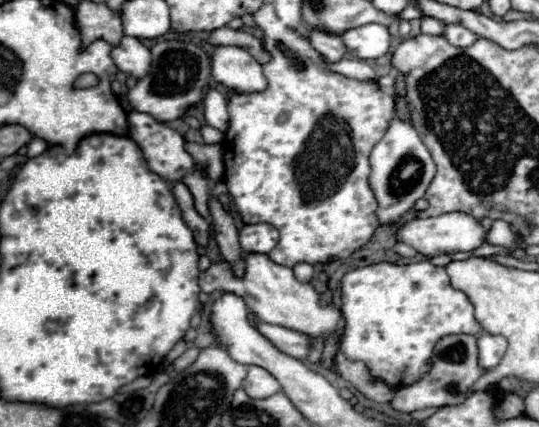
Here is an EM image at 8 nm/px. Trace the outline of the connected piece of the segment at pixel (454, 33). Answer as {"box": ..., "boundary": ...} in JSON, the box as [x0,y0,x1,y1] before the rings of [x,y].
{"box":[442,24,478,46],"boundary":[[[444,24],[444,32],[442,36],[452,44],[452,46],[470,46],[478,40],[478,36],[474,32],[470,32],[468,28],[464,28],[462,24]]]}

